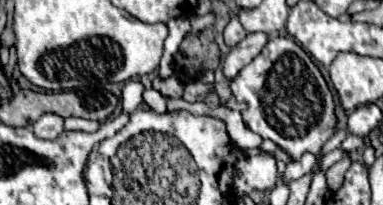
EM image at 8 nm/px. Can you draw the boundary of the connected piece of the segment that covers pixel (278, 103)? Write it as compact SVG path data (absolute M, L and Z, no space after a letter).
M272 36L264 50L230 80L230 90L236 102L246 104L242 118L252 132L270 138L292 160L298 160L304 152L312 152L316 156L312 172L316 174L320 170L322 146L334 136L338 126L334 114L336 104L318 66L294 38Z

